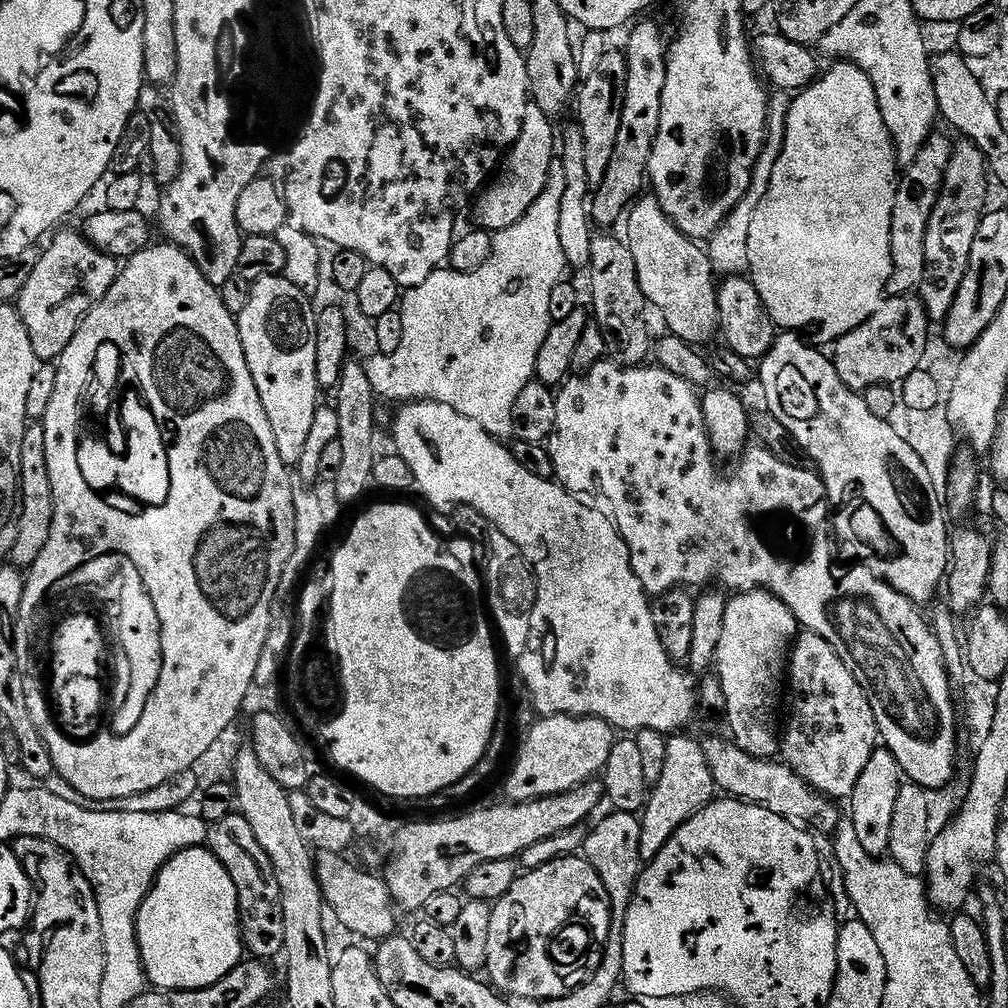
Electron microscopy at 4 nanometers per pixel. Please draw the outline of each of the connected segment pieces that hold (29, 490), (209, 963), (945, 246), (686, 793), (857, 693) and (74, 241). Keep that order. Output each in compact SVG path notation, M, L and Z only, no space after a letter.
M40 422L29 423L22 438L22 458L20 459L20 490L18 493L18 519L16 537L12 547L11 563L21 570L32 567L32 563L42 554L46 538L50 538L50 526L54 522L54 494L50 486L50 470L46 466L46 434Z
M207 847L186 848L169 858L156 875L148 897L136 915L136 937L140 957L144 963L144 975L153 989L181 992L187 988L205 988L230 974L234 966L245 959L246 949L240 934L240 907L238 890L234 890L234 878L218 862Z
M961 139L952 150L950 166L946 166L944 181L938 194L938 202L930 214L930 222L926 226L926 258L924 259L924 277L920 279L918 295L924 303L924 309L929 321L943 322L954 303L958 288L962 284L963 275L966 274L968 259L970 258L971 246L974 243L974 236L978 232L980 220L986 213L984 203L988 200L988 180L990 171L983 152L970 140Z
M672 734L667 737L666 762L662 765L662 774L658 782L651 785L648 799L642 809L640 859L644 862L657 856L670 837L714 796L712 775L704 757L703 747L684 735L688 734Z
M804 630L797 635L790 649L790 659L786 672L790 677L790 684L792 680L792 713L788 716L788 729L783 729L782 732L783 763L787 764L789 768L793 768L809 786L815 788L817 792L823 794L825 797L847 797L849 793L851 793L853 786L856 784L858 774L864 768L864 764L868 760L869 752L873 751L874 743L872 744L872 739L875 741L878 736L874 710L870 710L870 702L866 702L866 694L862 690L862 686L858 686L858 682L854 678L854 674L850 674L850 670L846 670L846 662L842 662L842 658L838 658L838 654L834 654L834 650L830 646L830 642L826 642L826 638L822 638L818 634Z
M79 231L59 232L51 237L52 245L40 252L38 266L34 266L34 274L30 274L30 279L26 281L26 286L22 286L18 297L20 317L26 324L26 334L30 334L30 346L34 346L34 354L40 362L59 361L60 355L66 350L66 346L70 346L70 338L74 338L88 311L98 302L102 302L110 286L114 286L118 271L117 257L99 252Z

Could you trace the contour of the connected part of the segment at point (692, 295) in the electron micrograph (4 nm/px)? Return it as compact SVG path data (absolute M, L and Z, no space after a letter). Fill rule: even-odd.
M641 195L631 205L626 216L627 222L628 236L626 235L626 243L630 254L634 254L636 277L642 286L642 294L651 307L653 304L664 315L664 320L668 323L667 331L693 346L701 346L700 344L706 343L707 340L707 344L715 341L720 330L718 298L716 297L718 277L712 271L712 263L707 251L691 236L687 236L678 228L676 223L668 217L666 210L662 210L662 206L656 200L655 195Z

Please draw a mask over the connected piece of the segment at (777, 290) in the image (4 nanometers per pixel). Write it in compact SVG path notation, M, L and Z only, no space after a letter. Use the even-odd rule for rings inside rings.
M836 62L833 65L828 73L825 71L808 88L803 88L792 96L792 105L786 118L784 145L778 162L774 166L774 174L770 174L770 186L766 190L766 198L760 200L758 210L754 214L754 222L750 222L750 250L748 251L748 272L752 285L758 290L777 329L804 330L800 328L808 328L811 324L817 324L821 334L829 342L835 342L850 330L862 326L862 322L870 319L874 310L878 310L880 301L885 299L888 292L888 279L892 273L890 226L898 183L896 145L892 143L892 135L882 118L874 82L870 82L868 75L857 64Z

